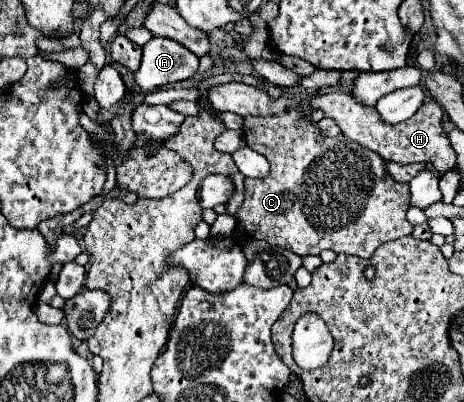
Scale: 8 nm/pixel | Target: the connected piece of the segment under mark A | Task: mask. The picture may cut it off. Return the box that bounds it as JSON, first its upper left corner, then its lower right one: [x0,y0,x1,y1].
[134,37,200,93]

